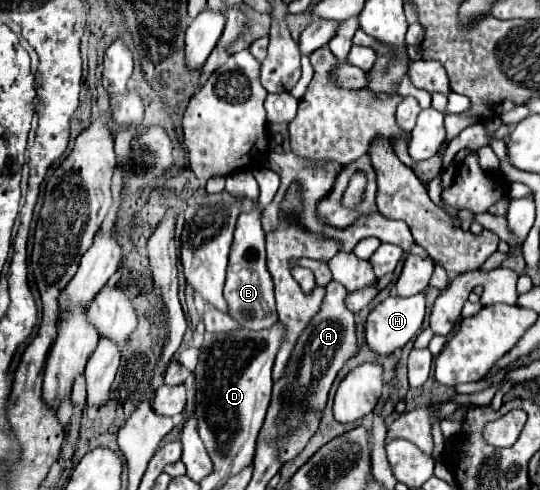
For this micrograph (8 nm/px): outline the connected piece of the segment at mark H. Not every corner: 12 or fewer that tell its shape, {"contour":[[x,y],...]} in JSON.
{"contour":[[389,296],[371,310],[367,346],[389,356],[421,330],[425,296]]}

